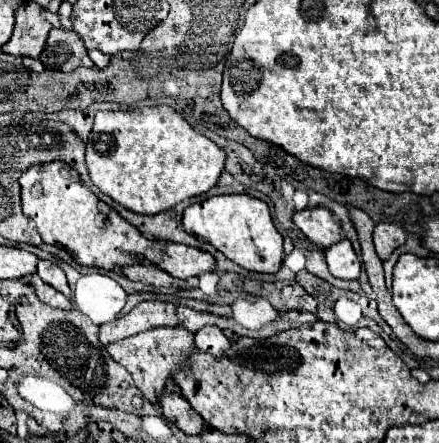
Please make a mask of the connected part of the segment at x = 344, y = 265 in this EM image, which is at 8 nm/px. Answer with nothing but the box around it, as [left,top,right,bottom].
[325,238,361,280]

